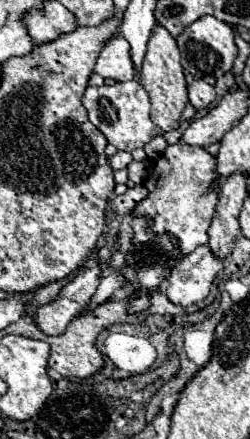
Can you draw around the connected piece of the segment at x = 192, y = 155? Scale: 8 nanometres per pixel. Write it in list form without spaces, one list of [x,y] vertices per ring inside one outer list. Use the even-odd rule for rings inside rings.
[[[184,143],[168,145],[160,159],[154,163],[154,177],[158,183],[144,183],[148,197],[138,203],[134,215],[150,215],[154,219],[152,231],[156,233],[156,243],[170,255],[188,255],[198,245],[208,243],[208,225],[214,215],[218,201],[218,189],[212,189],[216,173],[212,173],[216,159],[202,147],[190,147]],[[170,237],[178,237],[180,245],[174,247]]]

